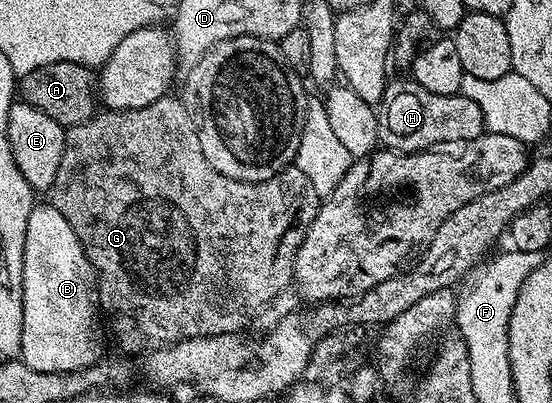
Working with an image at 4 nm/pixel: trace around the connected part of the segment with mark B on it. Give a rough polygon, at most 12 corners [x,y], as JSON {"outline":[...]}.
{"outline":[[50,202],[26,222],[19,359],[105,355],[96,272]]}

